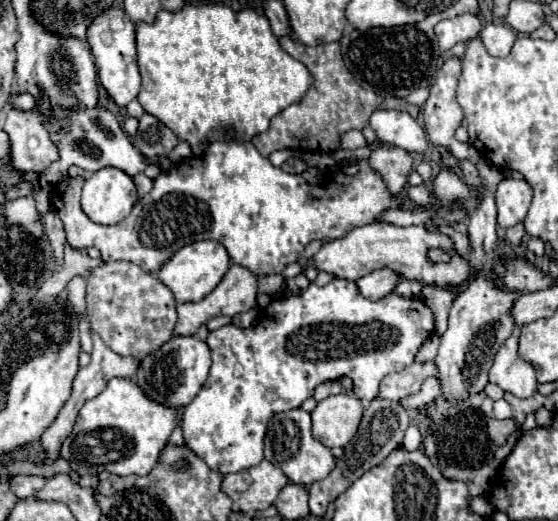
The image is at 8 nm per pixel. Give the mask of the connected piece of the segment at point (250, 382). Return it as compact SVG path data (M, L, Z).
M335 278L327 286L309 284L299 294L281 296L271 300L261 312L253 328L237 328L227 324L219 330L209 332L207 346L211 350L211 370L201 392L183 414L183 436L185 444L199 454L207 466L215 472L229 474L247 470L263 460L263 436L271 412L285 412L299 408L301 402L313 396L317 384L327 380L339 380L343 376L353 380L355 396L371 402L377 396L379 382L389 372L401 372L411 366L417 350L433 332L433 314L419 298L401 298L387 294L373 302L359 294L359 288L351 280Z

